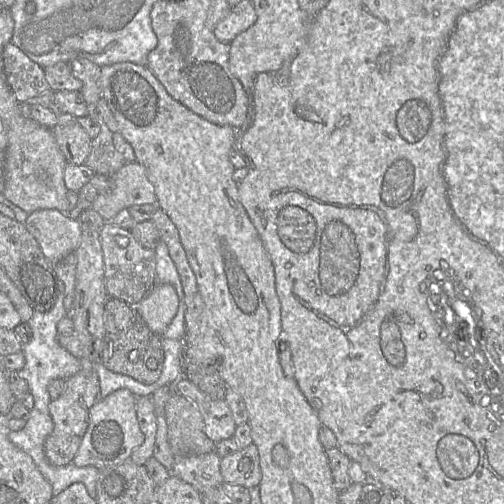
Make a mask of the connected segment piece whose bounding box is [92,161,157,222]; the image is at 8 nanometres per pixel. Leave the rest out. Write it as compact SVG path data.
M136 161L126 163L110 176L110 179L112 188L98 195L92 203L92 208L106 222L123 209L157 202L154 187L147 178L145 167Z

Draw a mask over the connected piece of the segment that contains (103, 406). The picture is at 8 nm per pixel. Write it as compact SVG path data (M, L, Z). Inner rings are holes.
M118 389L102 398L89 410L88 428L83 436L72 463L78 467L94 466L101 470L129 460L132 451L143 443L144 436L139 428L136 414L136 397L128 389Z

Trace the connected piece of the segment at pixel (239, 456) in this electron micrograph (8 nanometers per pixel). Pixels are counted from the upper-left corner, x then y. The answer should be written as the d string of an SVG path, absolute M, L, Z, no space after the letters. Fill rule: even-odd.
M251 443L246 448L222 457L220 472L224 483L244 486L247 489L259 486L261 471L257 447Z

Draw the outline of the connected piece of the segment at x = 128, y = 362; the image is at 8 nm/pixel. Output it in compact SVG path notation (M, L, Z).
M108 297L104 309L104 337L100 361L112 372L130 376L143 384L152 384L160 377L164 364L161 336L147 327L135 307L120 299Z

